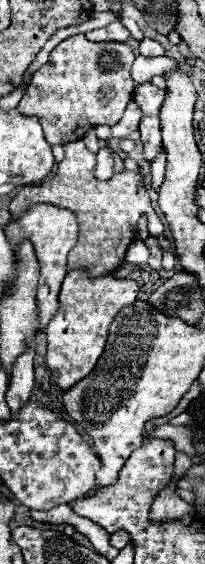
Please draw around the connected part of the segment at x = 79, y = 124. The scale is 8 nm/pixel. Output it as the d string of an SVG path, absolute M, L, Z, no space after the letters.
M82 33L64 39L50 53L50 61L38 69L24 91L18 111L40 119L44 137L50 145L64 145L82 139L96 125L114 125L132 99L134 81L130 67L134 51L128 43L92 43Z

